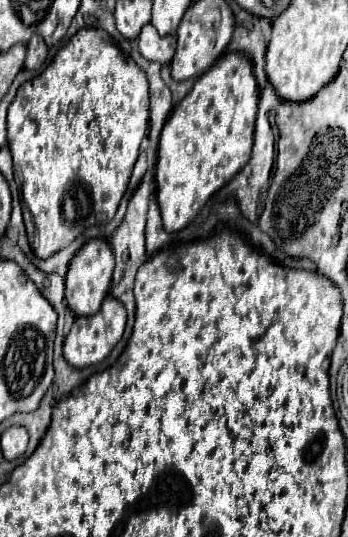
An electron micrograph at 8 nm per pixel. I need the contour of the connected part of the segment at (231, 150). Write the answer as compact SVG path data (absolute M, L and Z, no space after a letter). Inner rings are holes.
M243 54L221 56L193 86L193 90L173 108L169 120L163 126L158 146L157 168L155 168L155 196L163 226L167 232L183 230L203 208L203 204L239 170L249 162L253 150L253 132L257 116L259 90L253 78L253 64Z

